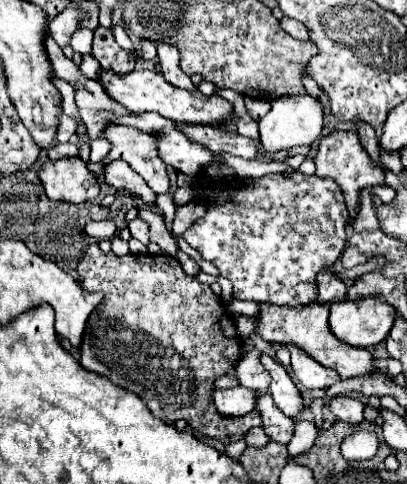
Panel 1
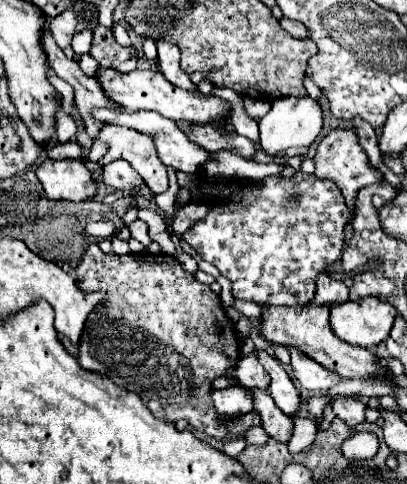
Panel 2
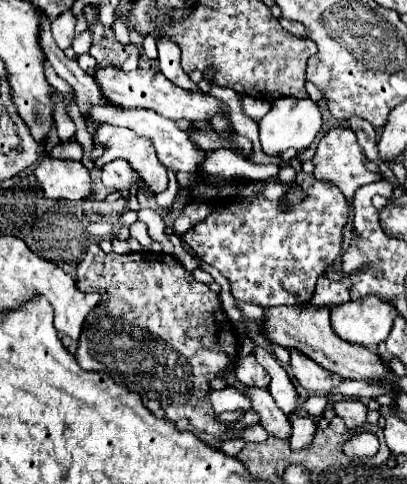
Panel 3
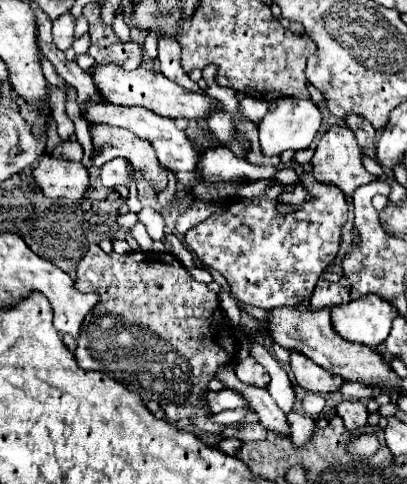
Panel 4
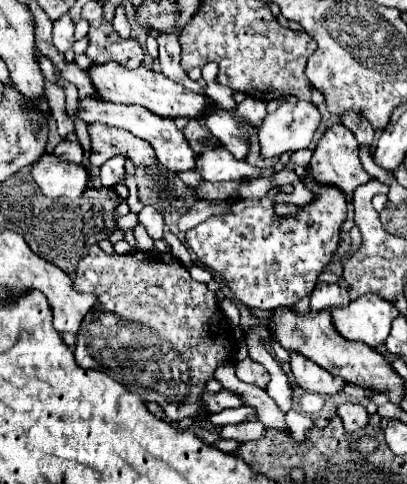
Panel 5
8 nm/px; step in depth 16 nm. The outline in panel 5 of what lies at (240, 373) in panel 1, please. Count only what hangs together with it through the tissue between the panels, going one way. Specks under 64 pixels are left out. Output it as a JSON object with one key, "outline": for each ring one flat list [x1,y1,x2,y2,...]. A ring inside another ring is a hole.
{"outline":[[244,358,240,362,236,362,236,376,242,380,242,382,248,382,248,384,256,384,260,388,264,388,270,380,268,372,264,370,262,364,258,364,256,360,252,358]]}

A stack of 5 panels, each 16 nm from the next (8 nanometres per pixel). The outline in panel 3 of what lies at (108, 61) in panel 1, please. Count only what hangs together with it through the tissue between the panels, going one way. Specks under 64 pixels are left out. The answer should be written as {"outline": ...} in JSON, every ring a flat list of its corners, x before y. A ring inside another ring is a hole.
{"outline":[[88,4,84,8,84,18,90,24,90,34,92,34,92,46,88,54,96,58,100,66,116,64,118,68,124,70,136,70,138,62,142,58,142,50,138,44,120,44,112,32,110,26,104,26,100,22,100,10,96,4]]}

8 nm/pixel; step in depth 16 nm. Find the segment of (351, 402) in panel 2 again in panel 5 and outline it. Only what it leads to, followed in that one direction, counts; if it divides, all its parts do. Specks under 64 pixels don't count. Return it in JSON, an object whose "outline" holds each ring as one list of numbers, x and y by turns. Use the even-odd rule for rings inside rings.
{"outline":[[346,402,346,404,338,406,338,416,342,418,346,432,356,432,360,428,366,428,368,418,370,418,366,408,358,402]]}

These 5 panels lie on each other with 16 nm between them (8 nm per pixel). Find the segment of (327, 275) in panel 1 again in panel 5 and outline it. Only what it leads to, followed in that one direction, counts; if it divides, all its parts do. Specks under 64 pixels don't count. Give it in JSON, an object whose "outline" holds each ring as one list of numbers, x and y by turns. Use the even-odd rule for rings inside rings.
{"outline":[[322,284,318,286,310,296,310,308,312,312,332,310,332,308,344,308,348,306,348,290,340,284]]}

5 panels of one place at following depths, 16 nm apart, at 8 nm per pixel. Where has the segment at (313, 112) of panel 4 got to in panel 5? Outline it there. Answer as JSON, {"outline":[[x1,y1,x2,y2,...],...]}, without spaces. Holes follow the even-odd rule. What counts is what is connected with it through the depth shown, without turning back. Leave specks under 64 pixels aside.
{"outline":[[312,102,282,104,274,114,268,114,260,126,260,156,278,158,284,152,308,148,320,124,320,112]]}

